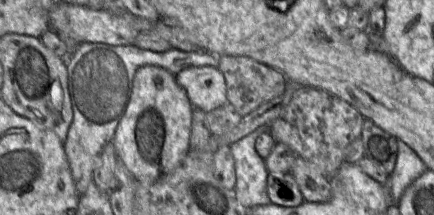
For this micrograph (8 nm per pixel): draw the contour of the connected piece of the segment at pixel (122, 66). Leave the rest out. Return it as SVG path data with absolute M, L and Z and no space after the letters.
M94 42L79 44L66 59L68 89L74 116L64 142L64 149L80 197L93 181L97 157L114 137L131 97L135 73L140 67L159 66L177 75L189 67L218 67L218 64L219 57L204 50L185 52L171 48L165 52L154 52L133 44L121 46Z

